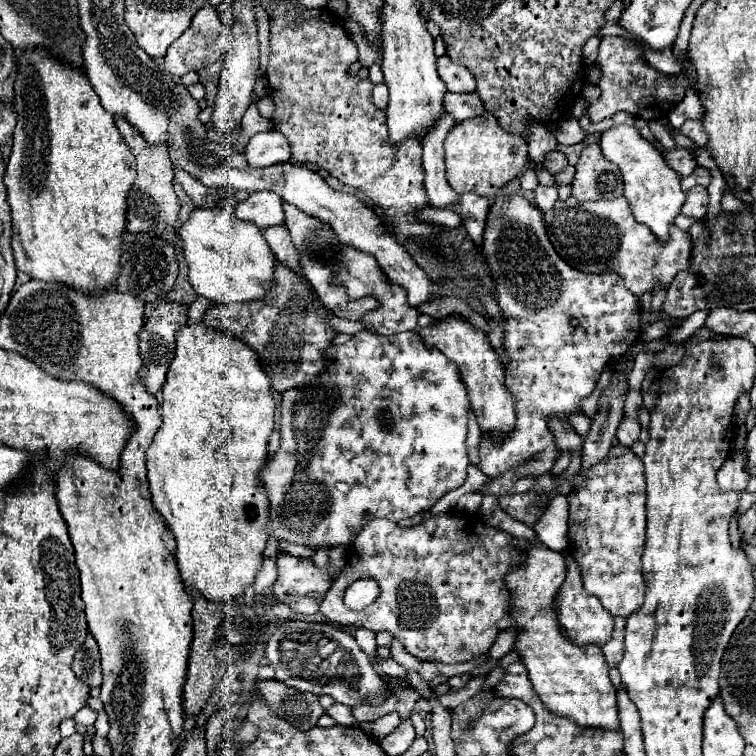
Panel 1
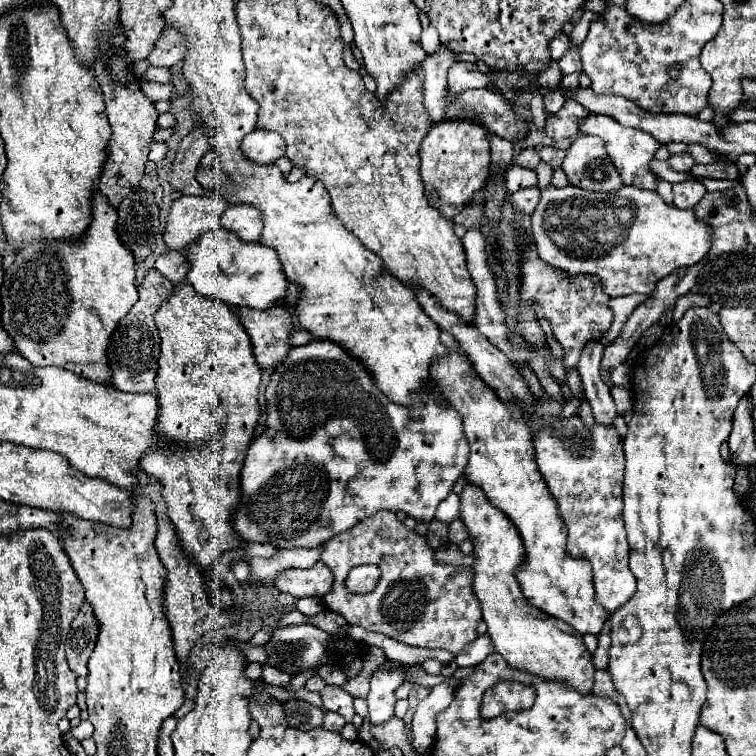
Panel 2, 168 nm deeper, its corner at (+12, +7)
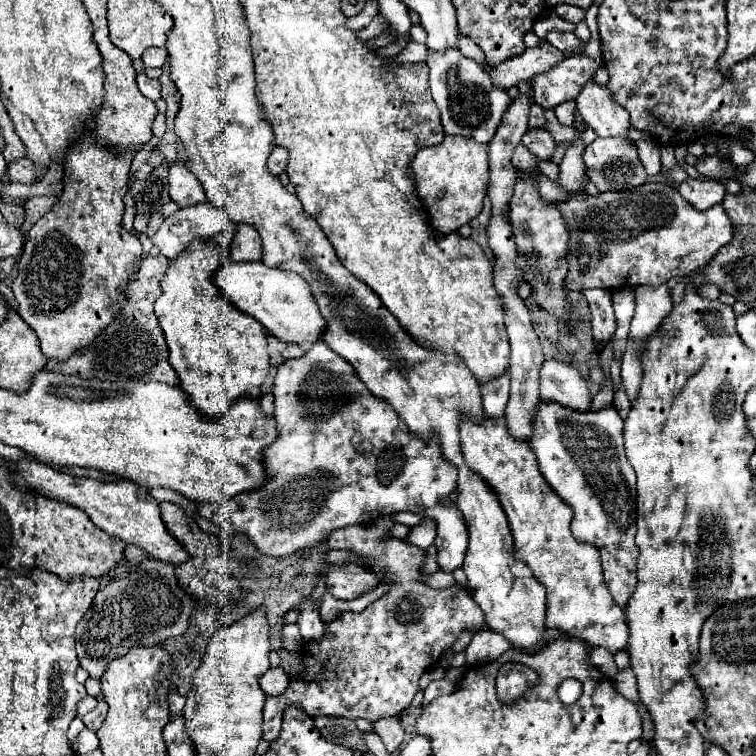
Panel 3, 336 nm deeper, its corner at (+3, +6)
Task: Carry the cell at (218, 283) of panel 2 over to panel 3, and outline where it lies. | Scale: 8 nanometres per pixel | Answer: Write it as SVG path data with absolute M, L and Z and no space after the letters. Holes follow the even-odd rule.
M227 258L215 272L213 280L241 312L259 320L271 334L275 334L283 342L295 342L309 350L319 340L325 328L325 320L321 318L317 304L313 302L313 294L307 282L293 272L269 268L261 260L233 262L233 258Z

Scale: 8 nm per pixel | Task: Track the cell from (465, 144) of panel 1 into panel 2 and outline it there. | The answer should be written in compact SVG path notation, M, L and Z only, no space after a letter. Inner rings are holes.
M442 121L430 129L418 149L420 155L420 177L424 183L426 199L432 207L436 207L444 217L454 219L464 207L468 207L474 199L474 193L480 191L490 173L490 143L488 129L470 121Z

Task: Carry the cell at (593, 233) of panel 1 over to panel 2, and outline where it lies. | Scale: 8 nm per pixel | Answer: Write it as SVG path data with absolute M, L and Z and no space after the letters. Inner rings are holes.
M548 185L546 189L542 189L540 193L540 201L536 205L536 211L532 215L532 233L534 233L534 243L536 243L536 251L538 251L538 257L548 263L550 267L554 269L560 269L564 271L568 277L576 277L576 275L596 275L604 287L604 293L610 295L610 297L622 297L622 295L630 295L630 293L652 293L656 289L656 283L660 279L664 279L668 273L676 271L676 269L682 269L682 267L690 267L694 263L698 263L712 247L712 231L708 227L706 221L700 221L696 217L696 213L690 209L690 211L680 211L680 209L674 209L674 205L668 205L656 191L648 191L648 189L638 189L638 187L620 187L616 191L586 191L586 189L580 189L580 187L574 187L574 185L568 185L568 187L554 187L554 185Z

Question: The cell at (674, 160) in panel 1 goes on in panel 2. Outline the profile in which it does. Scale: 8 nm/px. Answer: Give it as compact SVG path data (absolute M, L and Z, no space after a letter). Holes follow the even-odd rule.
M682 153L682 155L672 155L668 163L672 165L672 169L674 169L674 171L684 171L684 173L688 173L688 171L692 169L692 165L696 165L696 161L694 161L688 153Z

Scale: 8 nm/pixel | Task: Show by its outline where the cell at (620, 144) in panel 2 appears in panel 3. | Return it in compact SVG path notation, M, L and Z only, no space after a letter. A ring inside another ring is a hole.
M593 80L587 82L577 98L577 110L585 126L595 130L595 134L625 136L625 140L631 142L627 136L631 130L629 114L621 104L611 98L607 86L599 86Z

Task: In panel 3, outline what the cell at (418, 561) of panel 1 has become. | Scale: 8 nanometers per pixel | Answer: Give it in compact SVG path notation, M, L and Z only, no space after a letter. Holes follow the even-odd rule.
M393 516L379 518L373 524L367 526L347 526L343 530L335 530L327 538L329 548L347 550L353 554L361 554L363 560L367 560L373 572L379 574L383 584L389 584L389 592L371 602L363 612L343 612L339 618L335 618L327 628L325 636L317 646L303 646L303 662L305 662L305 676L291 680L287 690L279 696L267 696L265 708L263 708L263 738L267 742L273 742L277 738L277 730L281 728L285 710L293 704L303 708L309 716L345 716L345 718L365 718L365 720L377 720L383 716L397 716L401 710L405 710L413 696L419 690L419 678L421 674L437 664L447 648L455 644L455 640L461 636L461 632L481 632L481 626L485 624L483 610L473 600L471 592L463 584L453 584L449 588L431 588L429 584L421 582L423 576L421 566L425 564L427 552L419 546L409 544L407 540L399 540L391 536L395 520Z

